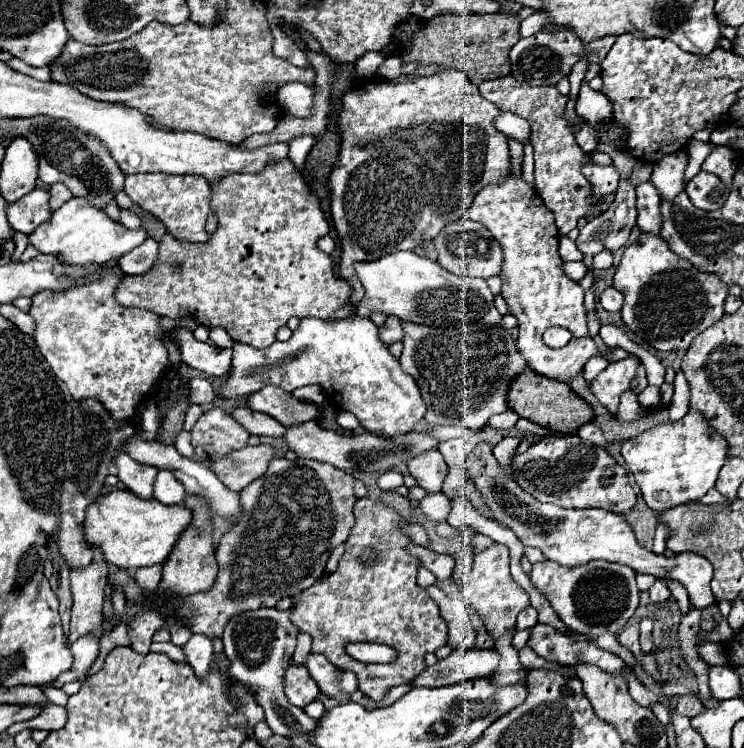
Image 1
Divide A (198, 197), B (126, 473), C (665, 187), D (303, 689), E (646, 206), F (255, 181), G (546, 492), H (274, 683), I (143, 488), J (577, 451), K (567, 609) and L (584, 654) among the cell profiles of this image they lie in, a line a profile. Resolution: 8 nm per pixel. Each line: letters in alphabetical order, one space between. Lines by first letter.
A
B I
C
D
E
F
G J
H
K
L

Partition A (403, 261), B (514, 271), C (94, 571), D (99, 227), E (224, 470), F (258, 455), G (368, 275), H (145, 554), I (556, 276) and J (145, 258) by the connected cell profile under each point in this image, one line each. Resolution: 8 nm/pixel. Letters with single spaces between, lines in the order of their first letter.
A G
B I
C
D
E F
H
J

